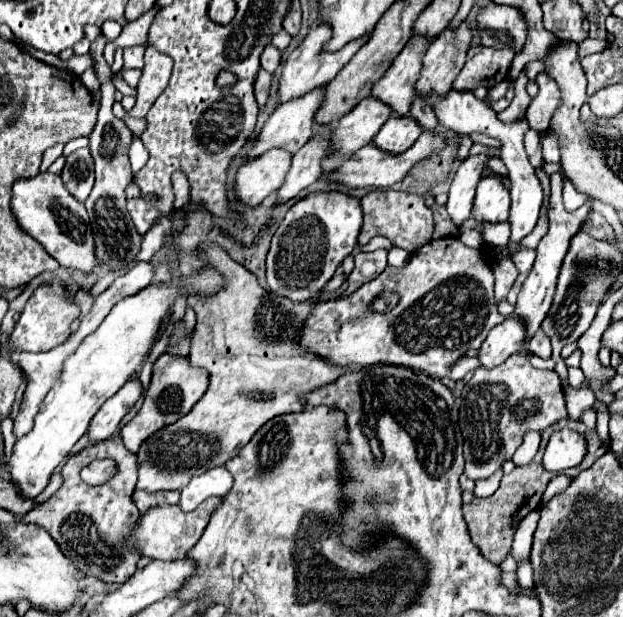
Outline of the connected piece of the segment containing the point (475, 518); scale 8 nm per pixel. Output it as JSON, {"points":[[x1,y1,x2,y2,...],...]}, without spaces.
{"points":[[557,426,553,428,547,428,545,432,541,432,541,448,537,452,537,456,531,460,531,464,527,466,521,466,521,468,515,468,511,474,503,476,501,480,501,486,499,490,489,496,489,498,475,498,471,504,463,504,463,516,465,516,465,522,469,526,469,532,471,532,471,540,473,544,477,544,481,548,481,552,493,560,493,562,501,562,505,558,505,554,511,550,511,542,513,542,513,534,515,534,515,528,517,524,521,522,521,518,539,508,539,502,541,502,541,496,545,492,545,486,547,482,553,478,553,472,547,472,543,466,541,466,541,456,543,456,543,450,547,446,547,440,549,436,557,430]]}

